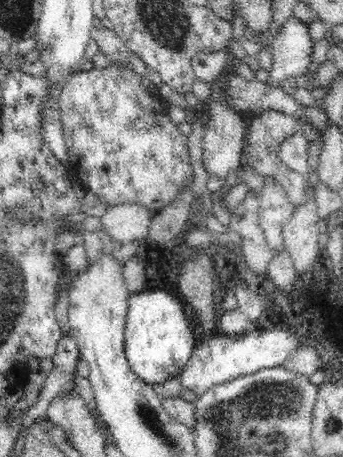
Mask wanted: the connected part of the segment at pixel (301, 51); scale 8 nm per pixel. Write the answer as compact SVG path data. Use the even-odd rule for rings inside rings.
M289 17L282 31L272 39L273 63L267 83L280 87L287 78L295 78L306 73L311 63L314 42L309 35L309 24L297 17Z

